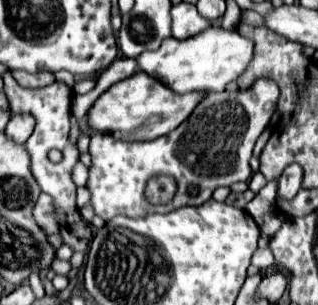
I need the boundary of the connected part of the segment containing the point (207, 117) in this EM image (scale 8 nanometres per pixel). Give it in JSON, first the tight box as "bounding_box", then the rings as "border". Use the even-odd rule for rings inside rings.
{"bounding_box":[87,79,279,221],"border":[[[269,79],[257,81],[247,91],[207,93],[187,121],[183,121],[169,135],[151,141],[121,141],[109,133],[91,131],[91,167],[87,189],[91,193],[89,203],[93,205],[95,215],[109,221],[119,213],[127,217],[143,217],[155,211],[167,213],[185,205],[205,203],[221,185],[229,187],[237,181],[247,181],[253,173],[249,167],[253,145],[271,121],[277,97],[279,89]],[[159,175],[173,177],[177,181],[177,193],[165,205],[151,205],[145,197],[145,187],[151,177]],[[193,183],[201,187],[195,199],[187,195],[187,187]]]}

